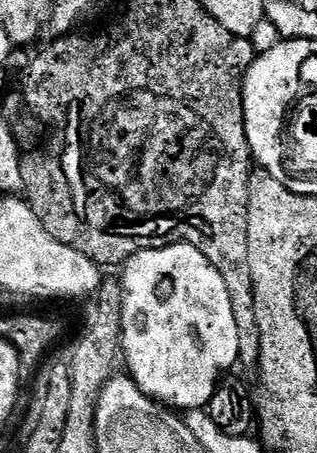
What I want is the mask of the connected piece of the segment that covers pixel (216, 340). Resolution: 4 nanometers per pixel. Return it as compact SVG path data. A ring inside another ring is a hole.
M185 242L133 254L124 263L124 270L120 332L123 362L129 365L128 377L148 398L174 411L197 412L208 407L222 381L221 366L229 370L239 362L239 328L235 328L235 295L230 283L205 259L199 248Z

